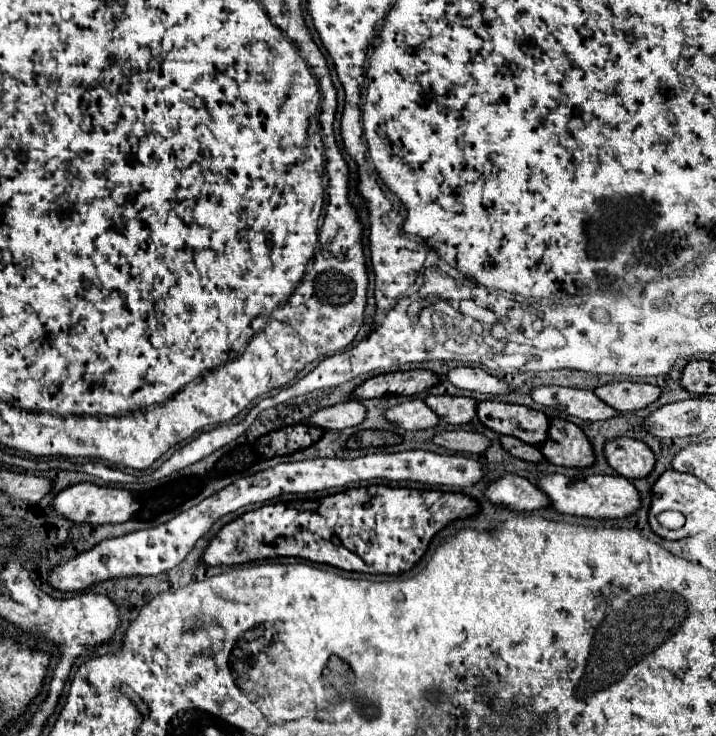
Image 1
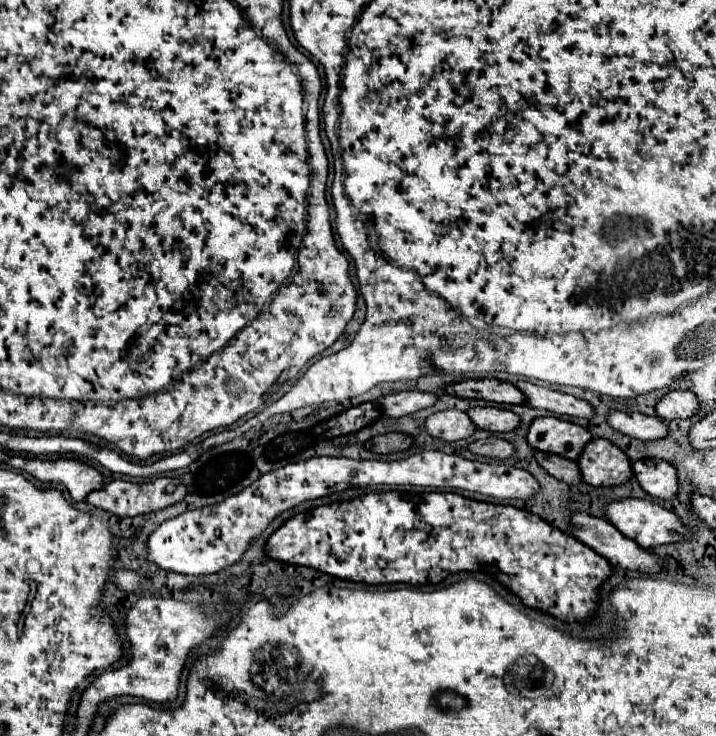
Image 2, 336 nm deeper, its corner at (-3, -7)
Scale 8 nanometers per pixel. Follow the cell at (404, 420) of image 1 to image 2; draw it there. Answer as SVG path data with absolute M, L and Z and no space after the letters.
M443 410L443 412L437 412L437 414L427 418L425 428L427 428L427 432L431 436L443 438L447 442L469 438L477 430L477 426L467 416L467 412L461 412L461 410Z

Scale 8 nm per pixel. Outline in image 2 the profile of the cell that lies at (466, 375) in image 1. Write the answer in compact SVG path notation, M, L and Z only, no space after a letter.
M517 382L517 388L527 396L527 406L531 408L543 408L555 414L565 414L565 416L577 416L577 418L593 418L595 408L581 398L575 398L571 394L563 394L545 386L537 386L533 382Z

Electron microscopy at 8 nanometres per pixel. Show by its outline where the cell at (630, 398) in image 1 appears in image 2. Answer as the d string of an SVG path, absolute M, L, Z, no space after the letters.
M671 390L667 392L657 404L657 416L671 420L671 418L691 418L699 410L699 398L689 390Z

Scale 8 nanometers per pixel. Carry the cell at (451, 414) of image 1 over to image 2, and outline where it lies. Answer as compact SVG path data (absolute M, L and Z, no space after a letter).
M495 406L471 408L467 410L467 414L477 424L477 428L483 428L489 432L511 432L521 424L521 418L517 414L513 414L511 410L495 408Z

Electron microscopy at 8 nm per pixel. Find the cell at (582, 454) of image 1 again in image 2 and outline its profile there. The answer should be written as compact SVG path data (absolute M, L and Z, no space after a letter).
M593 438L577 462L583 482L591 486L619 486L633 476L627 454L605 438Z

